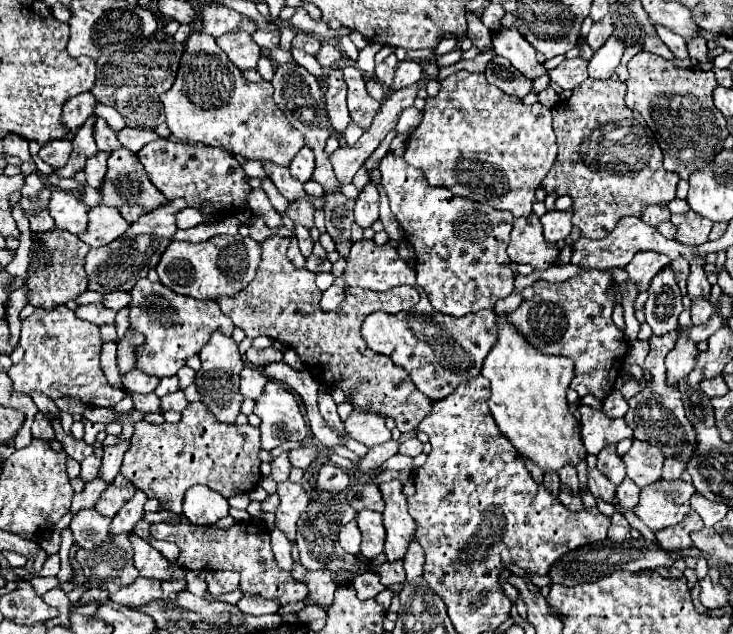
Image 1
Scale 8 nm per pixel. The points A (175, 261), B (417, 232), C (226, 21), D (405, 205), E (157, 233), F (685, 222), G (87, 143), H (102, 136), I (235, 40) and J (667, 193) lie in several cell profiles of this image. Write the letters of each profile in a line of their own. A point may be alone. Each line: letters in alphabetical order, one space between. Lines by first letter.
A
B D
C
E
F
G
H
I
J

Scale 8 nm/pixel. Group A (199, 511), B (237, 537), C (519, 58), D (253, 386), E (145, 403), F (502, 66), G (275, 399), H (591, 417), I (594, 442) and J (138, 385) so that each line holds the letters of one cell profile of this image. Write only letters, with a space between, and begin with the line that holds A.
A
B
C
D
E
F
G
H I
J

